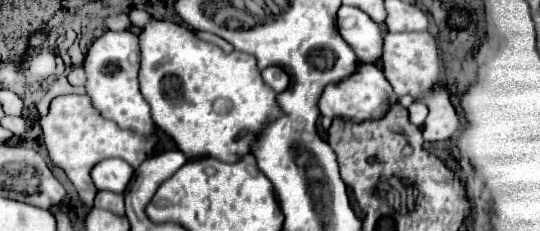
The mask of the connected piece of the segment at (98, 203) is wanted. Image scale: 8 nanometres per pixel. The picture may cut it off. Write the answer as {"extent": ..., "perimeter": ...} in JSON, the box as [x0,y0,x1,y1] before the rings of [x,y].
{"extent":[94,191,124,215],"perimeter":[[[98,191],[94,207],[108,209],[116,215],[124,215],[124,195],[118,195],[118,193],[112,193],[112,191]]]}

